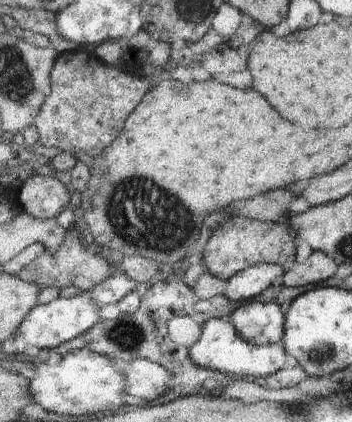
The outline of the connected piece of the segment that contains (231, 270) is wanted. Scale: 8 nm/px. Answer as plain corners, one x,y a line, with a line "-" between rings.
243,216
229,217
219,225
201,252
205,267
215,277
230,280
248,267
268,263
279,264
288,270
296,259
295,234
286,223
262,222

